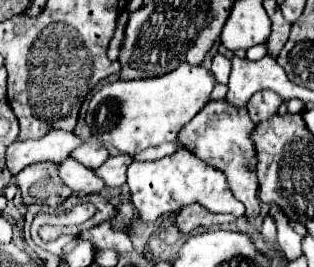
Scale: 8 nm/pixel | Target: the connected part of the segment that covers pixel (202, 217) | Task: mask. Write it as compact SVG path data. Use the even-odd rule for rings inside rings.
M188 204L188 208L182 208L180 212L176 212L174 216L174 226L182 232L182 236L188 236L190 230L204 226L204 228L212 228L224 222L234 222L236 216L232 214L218 214L218 212L208 212L204 206L200 204Z

